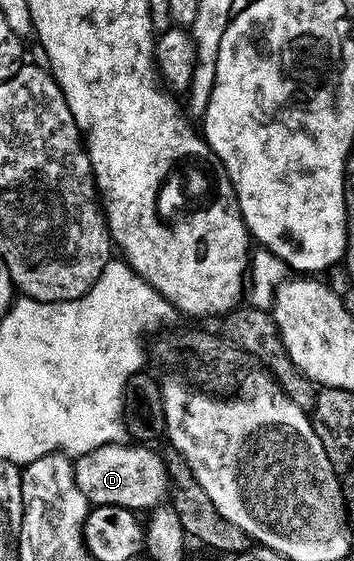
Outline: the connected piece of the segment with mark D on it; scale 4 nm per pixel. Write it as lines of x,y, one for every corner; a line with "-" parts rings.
127,441
106,443
74,460
77,489
85,493
88,504
117,505
133,512
144,513
160,506
169,495
169,467
147,445
132,445

